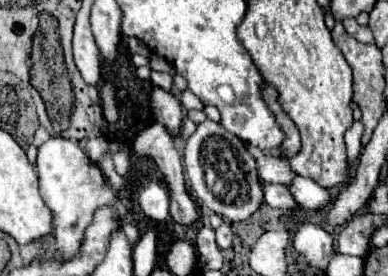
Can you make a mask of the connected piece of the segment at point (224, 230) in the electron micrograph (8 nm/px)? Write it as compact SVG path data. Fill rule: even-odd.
M223 221L223 223L215 229L215 233L217 233L217 245L219 245L219 249L231 247L231 243L233 243L233 231L231 231L231 225L229 225L227 221Z

